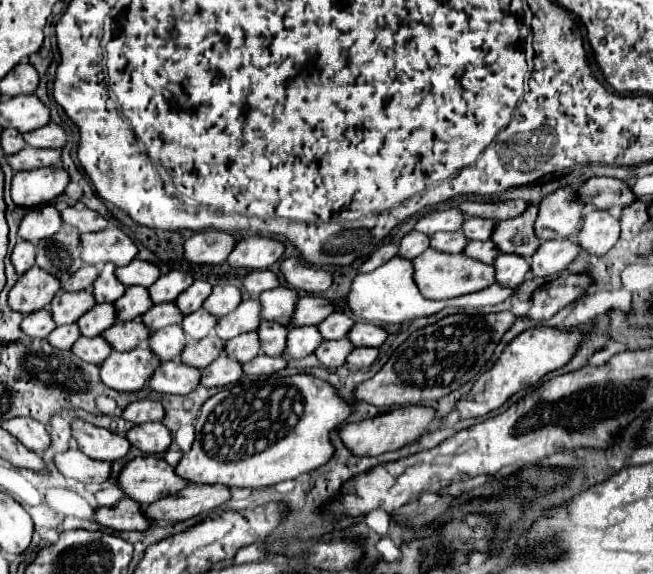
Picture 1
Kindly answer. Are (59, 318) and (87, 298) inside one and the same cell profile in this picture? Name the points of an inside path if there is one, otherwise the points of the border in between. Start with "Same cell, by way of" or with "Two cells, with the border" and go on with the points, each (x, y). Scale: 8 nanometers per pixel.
Same cell, by way of (74, 312)

